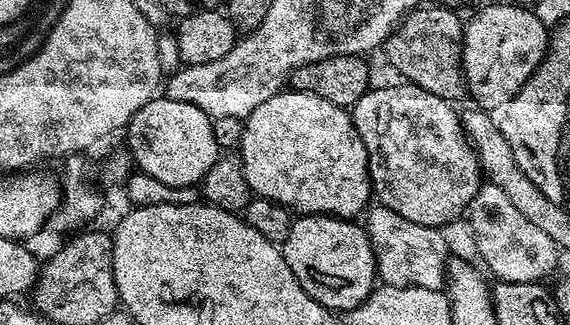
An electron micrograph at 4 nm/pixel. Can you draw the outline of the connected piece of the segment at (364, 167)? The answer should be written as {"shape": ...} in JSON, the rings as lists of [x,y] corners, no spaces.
{"shape":[[[284,90],[269,98],[269,102],[261,102],[253,114],[245,117],[243,141],[237,152],[243,158],[245,182],[249,182],[252,193],[258,199],[277,202],[292,213],[349,220],[362,217],[372,203],[365,142],[357,134],[350,111],[325,102],[325,98],[317,98],[317,94]]]}

